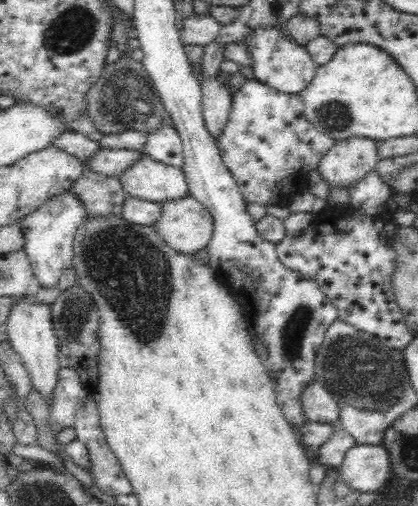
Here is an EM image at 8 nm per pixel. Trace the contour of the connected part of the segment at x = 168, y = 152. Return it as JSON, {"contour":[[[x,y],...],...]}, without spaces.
{"contour":[[[162,125],[160,129],[149,132],[143,153],[164,165],[178,169],[184,165],[184,151],[180,134],[167,125]]]}

